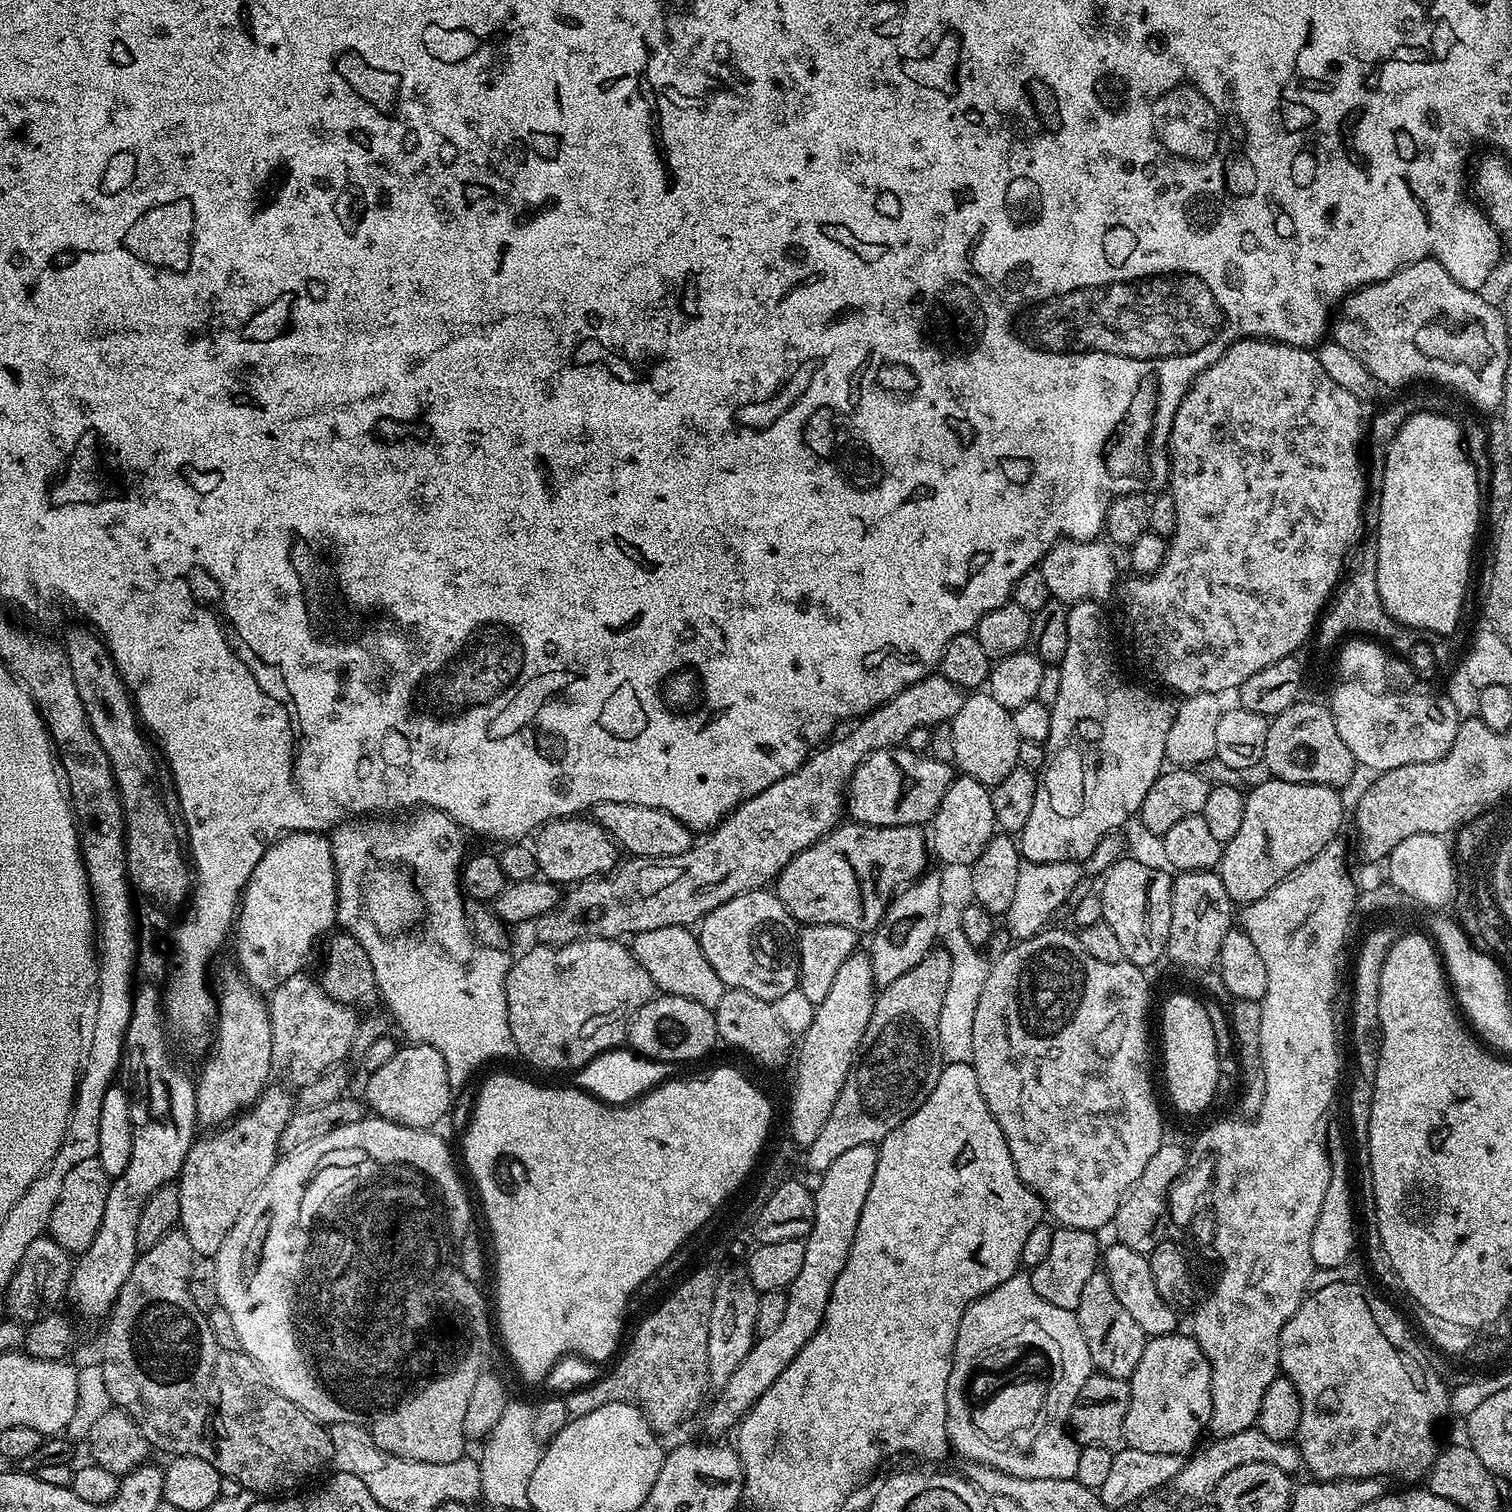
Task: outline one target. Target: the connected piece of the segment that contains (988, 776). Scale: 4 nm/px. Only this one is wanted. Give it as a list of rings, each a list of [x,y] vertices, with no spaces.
[[[987,692],[967,695],[961,710],[950,723],[954,734],[954,764],[963,775],[973,777],[984,787],[991,788],[1019,765],[1017,756],[1021,740],[1014,727],[1012,713]]]

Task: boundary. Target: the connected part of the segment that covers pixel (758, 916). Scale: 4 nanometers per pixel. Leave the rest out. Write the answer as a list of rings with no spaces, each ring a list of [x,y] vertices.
[[[757,890],[743,892],[730,902],[722,902],[714,910],[704,915],[698,924],[698,939],[702,946],[702,954],[706,954],[706,962],[714,966],[718,978],[728,988],[746,990],[758,998],[775,1002],[798,987],[800,978],[800,953],[798,951],[798,922],[786,910],[786,906],[777,898],[775,891]]]

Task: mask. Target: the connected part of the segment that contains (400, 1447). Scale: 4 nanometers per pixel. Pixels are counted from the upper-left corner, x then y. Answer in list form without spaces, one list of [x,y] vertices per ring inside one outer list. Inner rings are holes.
[[[476,1356],[470,1357],[470,1359],[465,1362],[464,1368],[460,1368],[460,1372],[456,1372],[456,1376],[448,1376],[448,1380],[440,1380],[440,1384],[432,1384],[432,1388],[422,1390],[422,1394],[409,1396],[401,1400],[399,1404],[389,1408],[386,1414],[382,1414],[377,1420],[371,1421],[370,1431],[376,1445],[382,1450],[394,1454],[398,1458],[406,1458],[407,1460],[413,1460],[414,1462],[434,1462],[437,1464],[438,1462],[454,1462],[455,1460],[461,1459],[461,1457],[465,1455],[464,1444],[466,1445],[466,1437],[462,1430],[462,1418],[466,1418],[466,1405],[470,1403],[470,1393],[474,1391],[474,1382],[478,1382],[478,1378],[480,1377],[480,1373],[485,1367],[485,1364],[486,1361],[482,1358]]]

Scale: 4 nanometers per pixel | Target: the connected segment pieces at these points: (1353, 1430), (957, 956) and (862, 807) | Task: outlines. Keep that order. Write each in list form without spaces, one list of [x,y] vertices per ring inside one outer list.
[[[1356,1283],[1308,1292],[1286,1326],[1282,1326],[1280,1372],[1294,1382],[1302,1406],[1298,1433],[1300,1459],[1316,1480],[1401,1476],[1404,1480],[1420,1482],[1436,1460],[1436,1423],[1444,1411],[1449,1411],[1450,1392],[1428,1365],[1403,1318],[1382,1297]]]
[[[959,926],[953,927],[952,933],[946,936],[942,948],[950,954],[950,983],[946,986],[946,998],[942,998],[942,1014],[938,1014],[938,1050],[941,1061],[967,1064],[974,1054],[974,1010],[978,1010],[978,998],[982,986],[986,986],[990,960],[962,934]]]
[[[907,746],[883,748],[866,757],[866,759],[864,759],[854,770],[854,774],[852,775],[851,780],[848,781],[848,787],[846,789],[846,808],[849,813],[852,811],[851,819],[857,824],[869,824],[870,826],[910,826],[911,824],[915,824],[917,826],[924,826],[935,818],[936,811],[942,802],[942,798],[946,798],[946,790],[950,790],[950,786],[957,775],[957,769],[953,767],[952,764],[938,762],[931,754],[913,752],[912,749]]]

